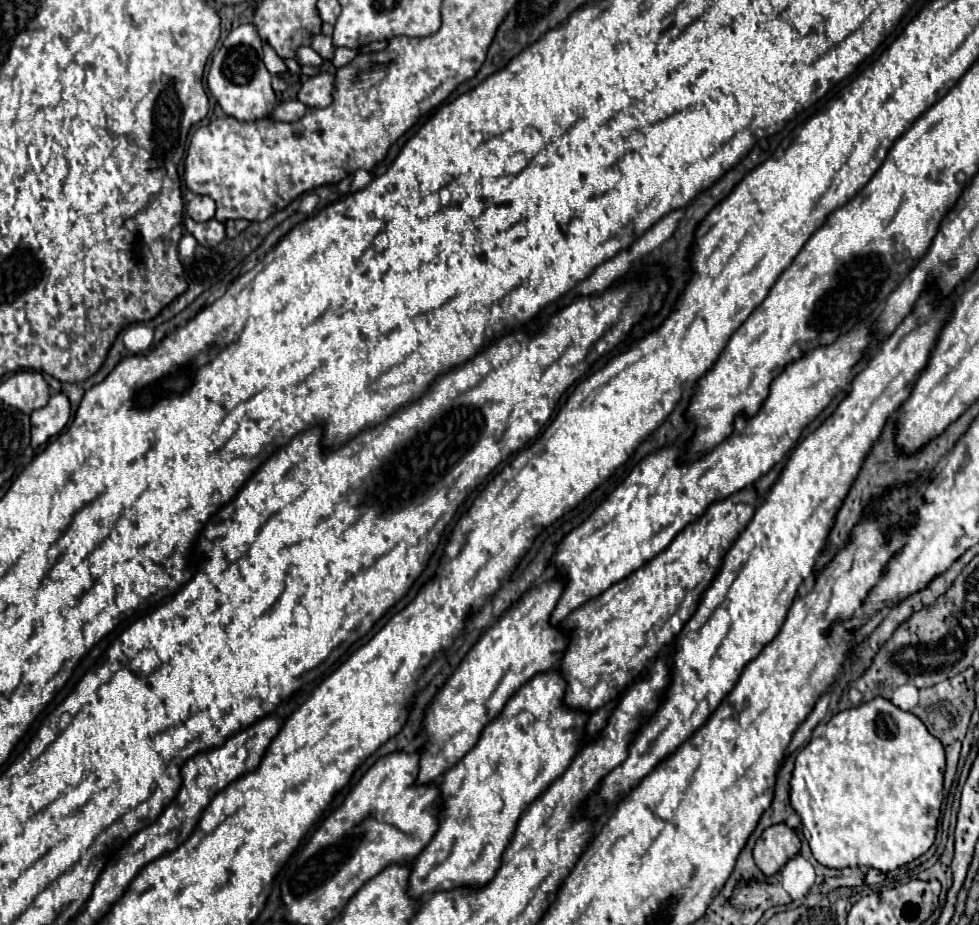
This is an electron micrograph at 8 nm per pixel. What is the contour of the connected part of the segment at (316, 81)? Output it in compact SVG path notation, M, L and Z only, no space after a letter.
M318 73L302 83L296 99L306 107L328 107L332 103L332 81L334 77L330 73Z

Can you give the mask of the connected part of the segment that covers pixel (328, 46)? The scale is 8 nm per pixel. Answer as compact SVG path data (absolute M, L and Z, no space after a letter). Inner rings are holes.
M316 35L316 37L312 37L310 47L312 47L320 57L326 57L326 59L332 59L332 57L334 57L332 39L326 37L326 35Z

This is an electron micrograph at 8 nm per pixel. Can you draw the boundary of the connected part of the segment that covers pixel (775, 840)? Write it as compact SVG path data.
M784 823L768 827L754 845L754 861L764 875L778 873L800 851L798 835Z

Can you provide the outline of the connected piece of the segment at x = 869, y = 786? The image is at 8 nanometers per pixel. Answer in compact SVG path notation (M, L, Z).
M874 697L868 703L862 703L862 705L856 705L852 709L836 713L826 723L824 737L810 739L810 743L804 749L800 749L800 753L796 755L796 763L794 763L794 771L792 771L792 779L790 779L790 805L794 807L794 811L802 819L804 837L810 843L814 859L820 865L830 867L830 869L874 867L878 871L892 871L896 867L902 867L902 865L906 865L906 863L910 863L914 859L918 859L922 853L926 853L930 849L930 845L934 843L934 837L936 837L938 817L941 817L941 807L944 800L943 780L945 767L946 759L942 743L934 735L928 733L926 725L914 713L898 709L896 705L892 705L884 697Z

